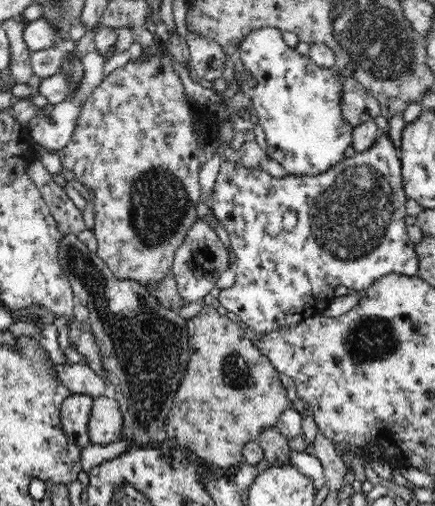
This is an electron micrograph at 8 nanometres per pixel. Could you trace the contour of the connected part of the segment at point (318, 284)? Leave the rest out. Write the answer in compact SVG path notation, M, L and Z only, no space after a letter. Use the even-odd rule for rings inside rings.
M386 134L379 136L368 150L357 152L354 157L345 157L337 165L318 176L290 174L283 178L275 178L265 170L262 170L262 168L249 169L241 161L231 163L223 159L214 183L210 208L212 215L228 233L231 241L231 256L237 263L237 277L232 287L219 290L218 300L220 305L227 310L227 313L231 312L239 316L253 332L259 335L291 326L317 314L324 314L324 311L335 300L333 298L335 298L337 287L348 287L350 291L356 290L357 293L360 293L362 290L368 290L375 281L389 274L415 276L419 268L419 258L417 258L415 248L413 248L414 243L409 238L408 226L405 224L405 216L407 216L405 202L407 200L408 197L403 187L402 165L399 162L399 157L397 157L391 138Z

